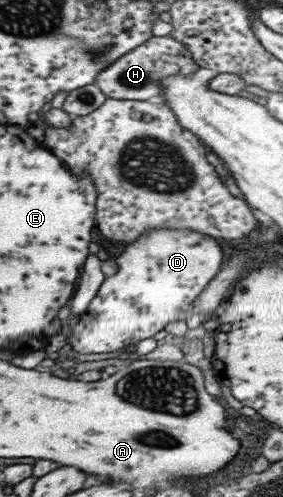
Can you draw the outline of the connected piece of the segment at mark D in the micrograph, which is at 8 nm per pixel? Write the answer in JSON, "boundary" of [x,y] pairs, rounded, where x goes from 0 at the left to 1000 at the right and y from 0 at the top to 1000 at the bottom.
{"boundary":[[[657,459],[523,463],[523,471],[498,471],[495,479],[452,489],[413,519],[410,551],[353,569],[332,600],[322,600],[279,646],[254,658],[251,674],[233,680],[233,688],[290,712],[403,708],[456,692],[477,694],[572,664],[594,648],[650,638],[657,628],[678,624],[682,604],[714,577],[777,543],[777,527],[799,523],[749,477]]]}

